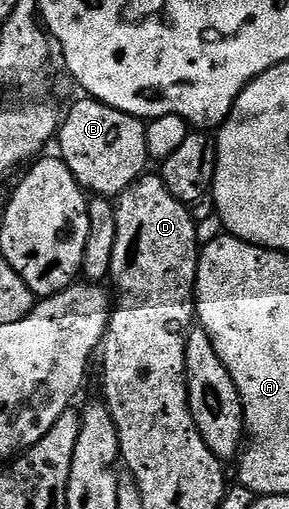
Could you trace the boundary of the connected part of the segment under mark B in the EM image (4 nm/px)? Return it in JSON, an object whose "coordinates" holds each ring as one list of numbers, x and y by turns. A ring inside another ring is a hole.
{"coordinates":[[81,99,61,121,56,137,57,151,87,193,98,198,117,198,147,171,146,124,137,116,124,114,99,100]]}

